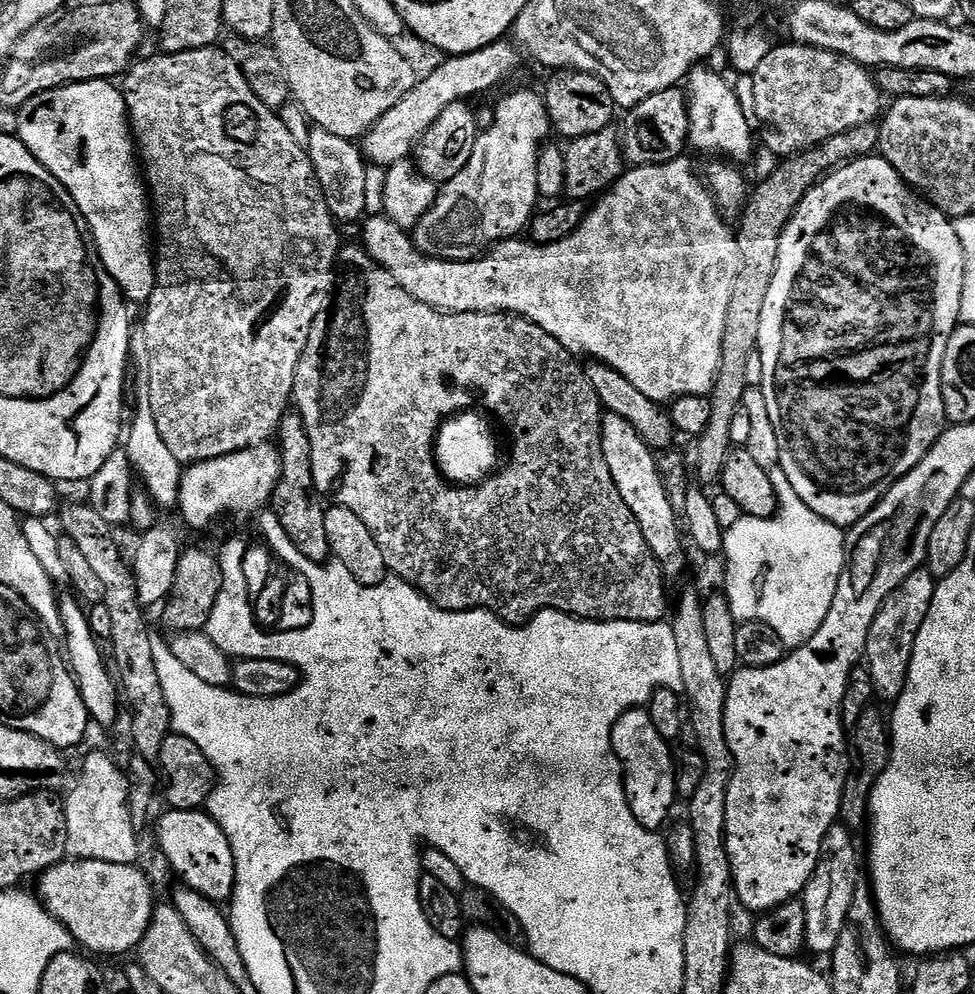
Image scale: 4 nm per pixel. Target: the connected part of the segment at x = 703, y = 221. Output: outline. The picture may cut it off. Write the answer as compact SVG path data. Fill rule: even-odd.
M688 158L671 160L665 164L641 164L629 167L592 206L582 223L574 230L574 234L570 234L570 238L562 238L562 242L533 244L528 238L502 240L475 260L439 260L437 256L419 252L415 239L383 214L369 215L363 221L365 224L362 247L374 262L378 262L380 268L385 268L392 283L402 286L402 290L418 298L418 302L426 302L426 306L438 308L441 312L510 312L513 316L524 316L530 322L542 326L546 334L558 338L558 342L562 342L565 350L571 352L573 356L577 358L589 356L587 358L589 361L599 362L618 370L618 374L625 376L629 382L634 382L634 386L638 386L638 390L642 390L646 398L657 402L671 402L679 396L708 396L716 385L720 373L722 338L726 334L726 314L730 311L730 298L734 298L734 282L738 282L738 274L742 270L742 250L733 225L732 228L728 225L731 223L716 204L707 183L701 177L700 180L696 177Z

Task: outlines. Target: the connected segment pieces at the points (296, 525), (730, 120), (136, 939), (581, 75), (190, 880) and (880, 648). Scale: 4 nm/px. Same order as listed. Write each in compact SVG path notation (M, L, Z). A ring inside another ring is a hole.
M292 410L280 420L278 429L278 447L280 449L280 477L276 492L270 501L276 521L290 534L290 542L306 554L313 564L323 564L329 559L326 542L326 522L324 521L325 501L316 490L314 482L314 462L310 454L310 434L306 434L304 419L300 413Z
M697 66L688 73L686 95L688 97L688 138L691 147L702 152L709 152L709 157L723 158L728 162L748 160L758 148L754 135L754 124L744 113L736 92L709 66ZM753 128L753 132L752 132ZM753 136L753 137L752 137Z
M66 858L55 864L38 877L40 892L38 899L44 908L72 935L73 941L80 944L85 953L97 952L100 956L124 956L127 952L135 953L152 921L154 899L152 884L139 872L136 864L115 864L101 860L81 860Z
M573 68L559 69L549 76L552 77L542 87L542 95L555 135L565 136L565 141L571 142L586 134L598 134L598 130L613 127L612 119L618 115L618 109L602 78Z
M165 811L160 825L156 828L156 840L160 843L160 852L168 859L170 867L176 871L181 885L198 890L215 904L223 905L231 901L232 891L236 885L236 867L234 866L234 850L230 850L230 842L226 834L209 816L207 811L177 812Z
M916 569L914 574L906 578L902 586L886 598L878 617L874 620L874 625L870 626L864 660L873 693L878 700L880 698L888 701L888 704L893 703L905 689L910 658L913 657L914 642L917 641L918 630L921 629L922 622L929 613L930 604L936 593L936 585L936 578L929 570Z

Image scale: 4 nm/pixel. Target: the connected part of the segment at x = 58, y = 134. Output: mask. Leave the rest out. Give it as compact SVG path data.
M83 80L81 84L66 84L63 88L45 88L42 94L38 94L34 98L27 100L15 113L16 127L14 132L18 139L28 147L32 157L50 174L54 174L54 178L58 178L58 182L62 182L62 186L66 186L66 190L70 194L70 198L74 198L78 210L82 210L82 218L86 218L86 222L92 231L92 237L96 239L96 249L102 258L102 266L106 266L110 278L114 278L114 282L121 292L123 292L125 300L133 305L140 304L139 306L144 306L147 305L149 298L152 297L152 291L156 285L156 265L153 253L150 251L150 244L148 248L148 232L150 236L150 196L146 191L145 177L138 167L138 149L130 131L128 107L124 101L124 93L117 85L116 88L114 85L115 83L106 80Z

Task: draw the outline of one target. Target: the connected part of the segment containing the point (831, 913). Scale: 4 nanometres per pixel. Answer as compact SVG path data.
M837 822L830 830L826 830L826 838L822 838L820 861L817 862L814 874L802 893L806 910L806 948L809 953L833 952L838 938L842 935L847 914L850 913L855 887L862 881L860 856L856 853L856 844L852 841L852 836L853 833L849 829Z

